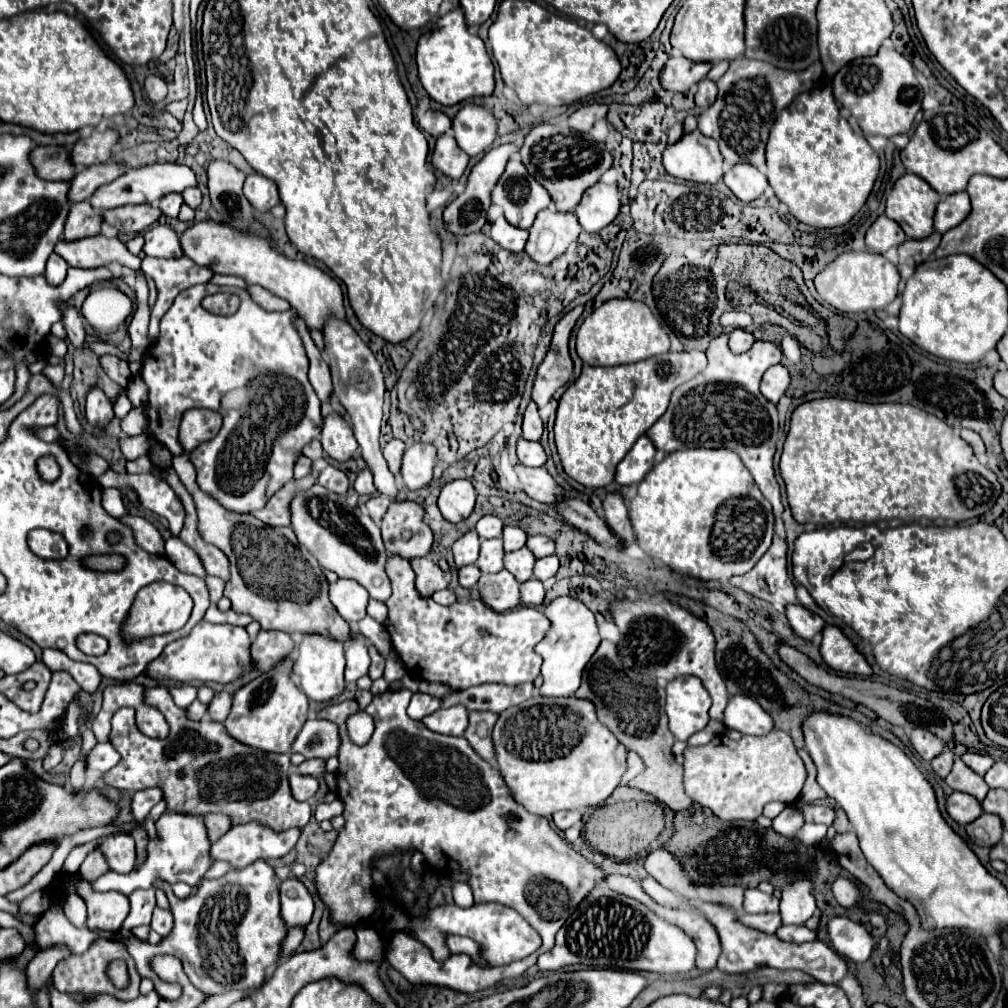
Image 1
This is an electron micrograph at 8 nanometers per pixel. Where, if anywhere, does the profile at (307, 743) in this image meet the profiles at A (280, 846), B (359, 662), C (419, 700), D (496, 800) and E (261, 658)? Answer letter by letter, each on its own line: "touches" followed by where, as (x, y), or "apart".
A: apart
B: apart
C: apart
D: touches (338, 730)
E: apart

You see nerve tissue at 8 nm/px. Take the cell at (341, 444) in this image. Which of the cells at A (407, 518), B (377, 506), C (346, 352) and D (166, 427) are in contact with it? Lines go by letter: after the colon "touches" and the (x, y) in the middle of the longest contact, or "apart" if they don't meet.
A: apart
B: apart
C: touches (353, 434)
D: touches (321, 427)

